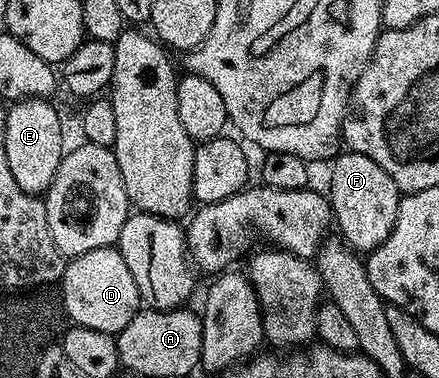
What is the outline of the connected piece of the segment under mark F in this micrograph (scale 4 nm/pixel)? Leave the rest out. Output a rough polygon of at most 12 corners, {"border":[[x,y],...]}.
{"border":[[362,153],[337,154],[328,183],[339,234],[371,253],[402,192]]}

